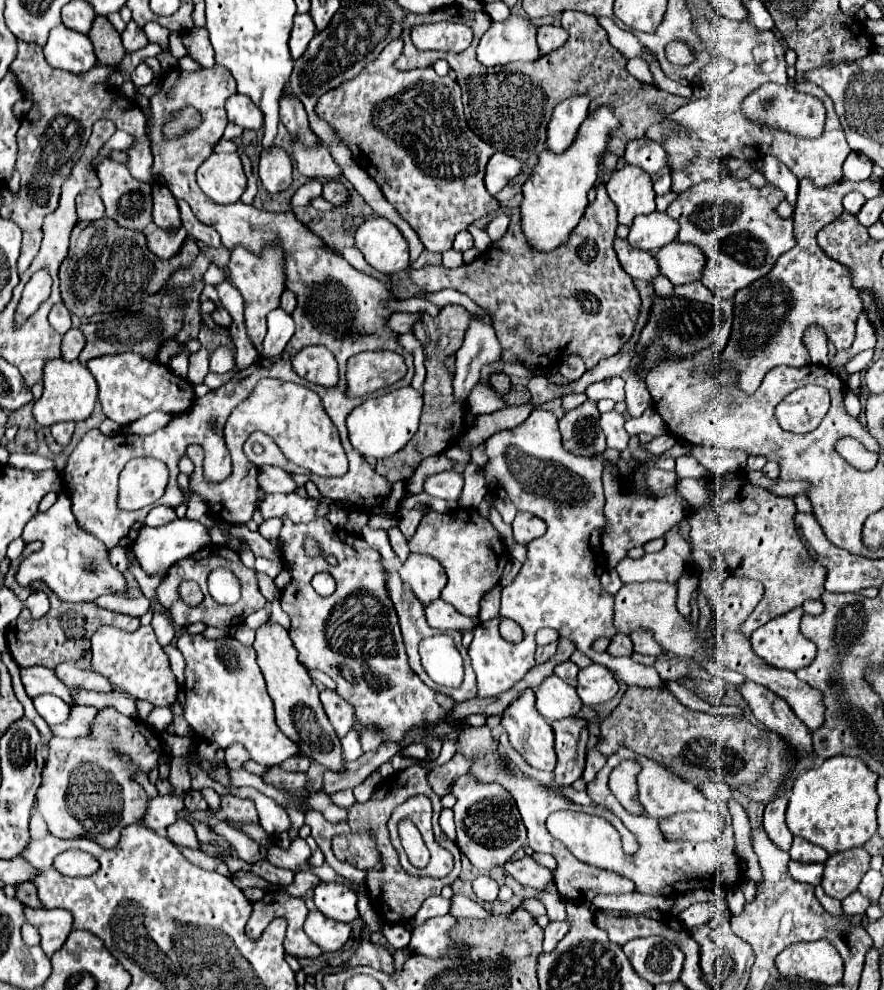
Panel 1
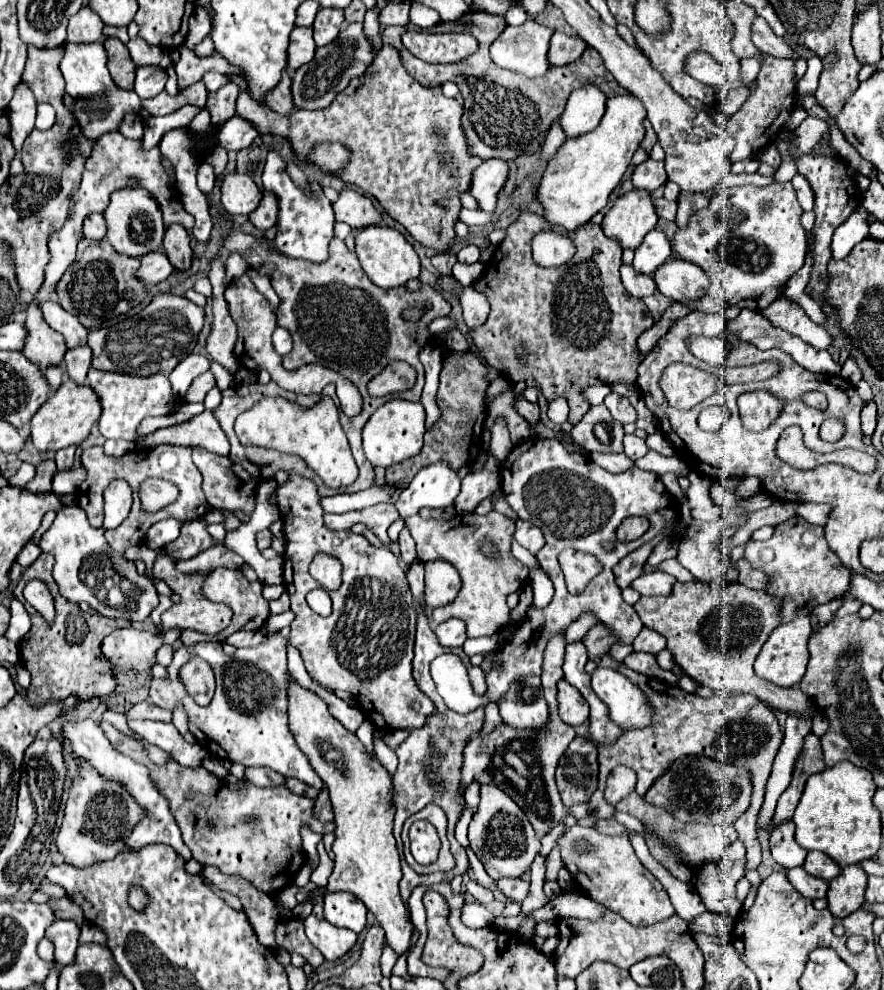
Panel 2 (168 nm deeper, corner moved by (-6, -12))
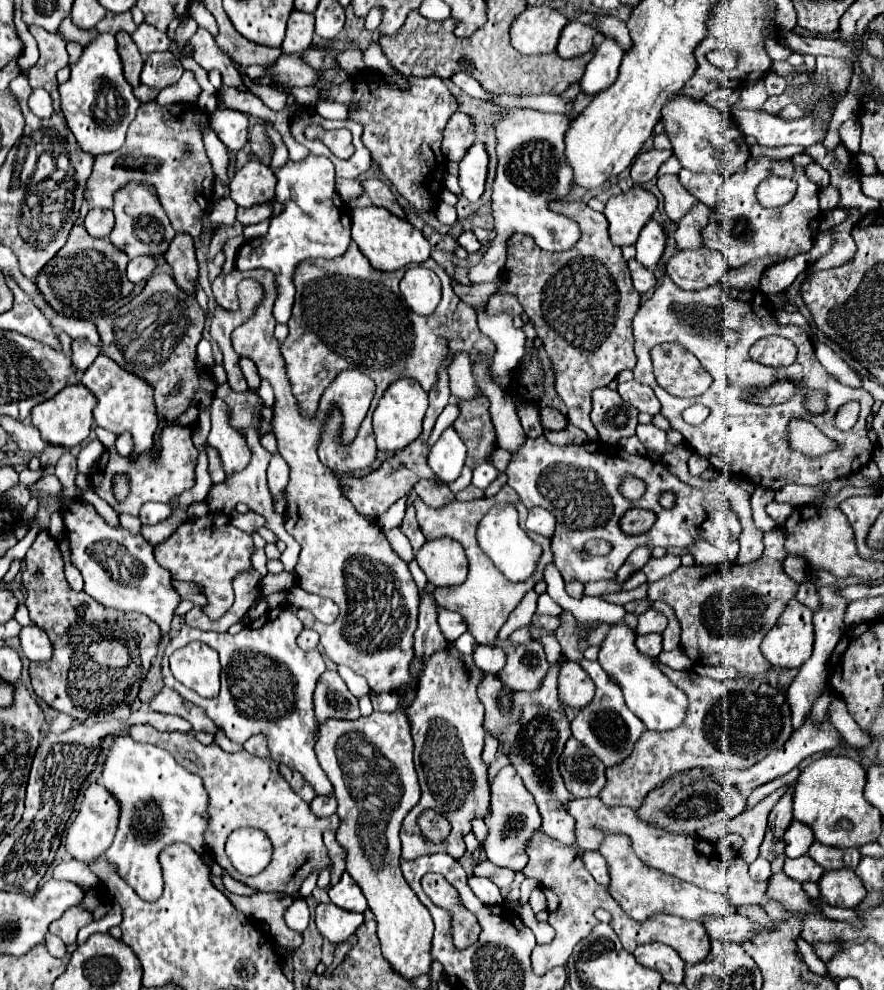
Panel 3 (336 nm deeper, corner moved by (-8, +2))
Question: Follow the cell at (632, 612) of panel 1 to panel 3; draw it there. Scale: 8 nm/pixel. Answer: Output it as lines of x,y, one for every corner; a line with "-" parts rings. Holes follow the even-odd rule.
781,527
765,533
765,553
755,563
731,563
723,569
703,565
681,565
671,575
649,583
647,597
667,603
683,629
681,649
695,665
735,667
739,677
759,677
773,669
761,655
759,643
781,617
787,601
795,597
797,583
785,575
781,563
787,557

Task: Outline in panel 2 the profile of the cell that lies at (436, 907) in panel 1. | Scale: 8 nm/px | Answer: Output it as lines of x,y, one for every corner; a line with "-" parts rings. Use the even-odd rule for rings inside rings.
467,903
467,905
463,907
461,919
463,919
463,923
469,925
469,927
487,927
487,925
493,923
495,915
493,915
487,907
483,907
481,903

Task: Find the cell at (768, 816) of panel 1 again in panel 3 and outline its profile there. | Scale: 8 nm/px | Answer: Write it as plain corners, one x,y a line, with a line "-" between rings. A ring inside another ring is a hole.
793,821
787,827
783,841
785,841
785,855
793,859
793,857
805,855
807,849
811,847
811,843
815,841
815,837
807,825
803,825
801,821

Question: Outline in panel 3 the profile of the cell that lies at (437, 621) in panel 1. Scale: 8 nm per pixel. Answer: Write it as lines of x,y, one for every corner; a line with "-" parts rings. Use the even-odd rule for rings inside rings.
439,609
439,627
441,627
441,633
449,641
459,639
459,635
463,635
467,631
463,617
459,617
459,613
449,611
449,609

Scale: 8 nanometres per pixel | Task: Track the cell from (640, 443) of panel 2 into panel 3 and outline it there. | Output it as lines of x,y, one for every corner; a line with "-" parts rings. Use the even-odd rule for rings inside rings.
649,423
649,425
637,425
637,437
639,437
639,441
647,449
653,449
657,453
665,453
667,451
665,431
657,429
653,423

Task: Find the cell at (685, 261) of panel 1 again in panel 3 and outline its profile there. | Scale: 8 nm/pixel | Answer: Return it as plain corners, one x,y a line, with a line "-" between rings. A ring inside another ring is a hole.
683,249
667,261
667,277
681,289
697,291
717,285
725,275
725,259
711,249

